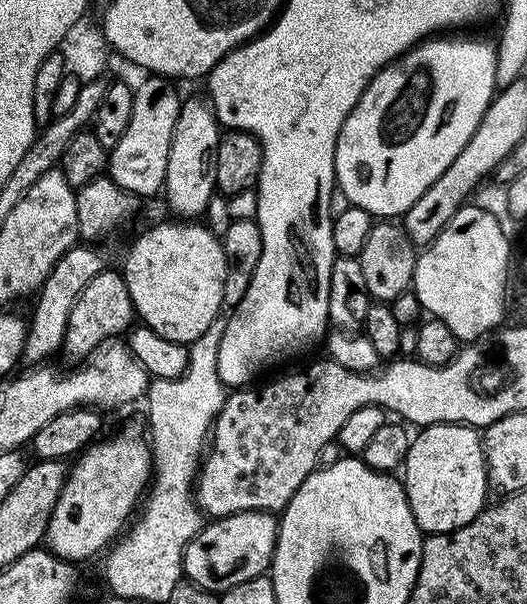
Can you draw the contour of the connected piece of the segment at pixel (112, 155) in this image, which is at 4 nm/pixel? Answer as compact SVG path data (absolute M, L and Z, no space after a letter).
M152 75L139 86L135 86L132 98L134 99L134 111L130 111L130 127L126 127L126 135L118 139L118 143L108 154L107 176L111 177L118 187L122 187L126 192L134 194L137 199L152 197L159 194L164 187L166 179L166 159L170 159L170 143L174 135L176 120L180 114L181 94L176 94L176 89L171 80L159 75Z

